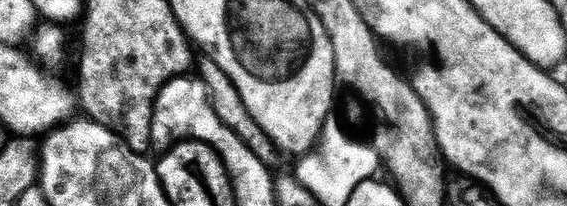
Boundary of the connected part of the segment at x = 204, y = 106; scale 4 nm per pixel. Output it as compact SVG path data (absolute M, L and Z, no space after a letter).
M194 75L173 77L160 91L154 101L154 114L152 115L152 142L160 150L166 151L178 142L199 141L210 145L215 150L221 150L229 141L237 137L232 131L220 123L216 111L210 102L210 96L204 82Z

